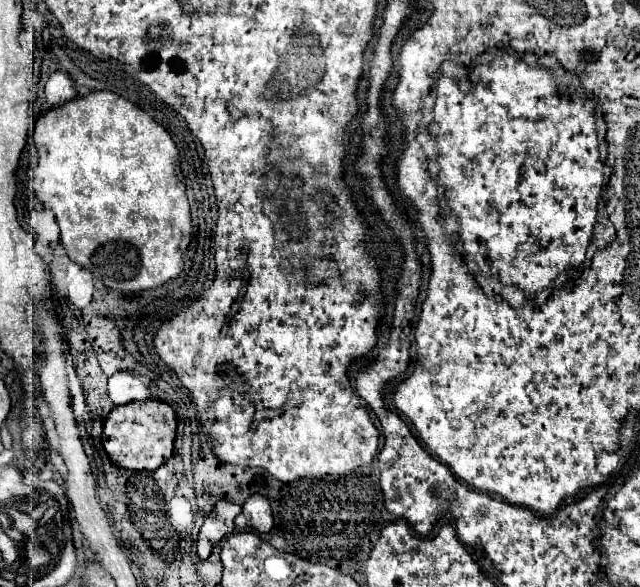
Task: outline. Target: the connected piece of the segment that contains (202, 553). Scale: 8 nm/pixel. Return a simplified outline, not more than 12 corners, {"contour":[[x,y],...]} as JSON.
{"contour":[[221,500],[197,538],[197,556],[211,550],[235,528],[241,506]]}

